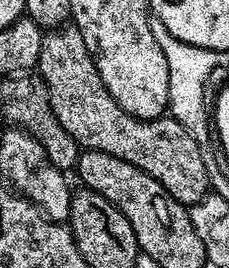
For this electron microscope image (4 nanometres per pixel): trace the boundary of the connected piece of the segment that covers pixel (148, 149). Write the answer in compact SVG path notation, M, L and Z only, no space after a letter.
M61 26L45 31L42 38L42 54L38 54L36 68L46 82L46 90L50 94L50 110L54 110L54 118L62 122L66 134L74 137L81 149L114 154L114 158L122 158L122 162L138 166L138 170L150 174L150 178L154 178L154 182L164 187L179 204L191 206L209 195L208 171L206 162L202 162L205 149L196 141L197 137L170 114L159 116L156 120L140 120L134 114L126 114L126 110L122 110L122 106L114 102L110 90L106 90L106 82L102 82L102 74L98 74L98 66L86 50L86 42L76 27Z

